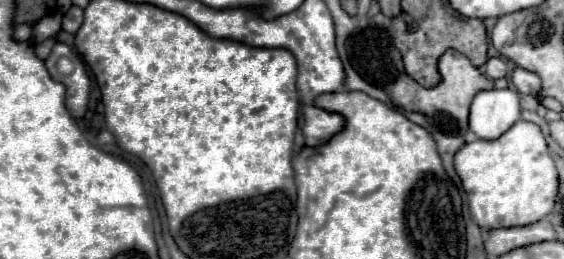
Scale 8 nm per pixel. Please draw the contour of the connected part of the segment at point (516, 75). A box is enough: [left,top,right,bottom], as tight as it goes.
[512,66,540,96]

